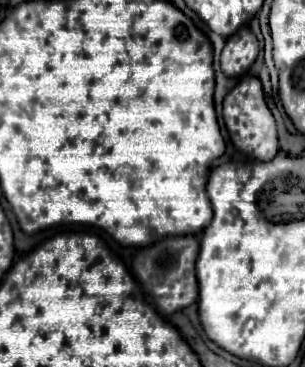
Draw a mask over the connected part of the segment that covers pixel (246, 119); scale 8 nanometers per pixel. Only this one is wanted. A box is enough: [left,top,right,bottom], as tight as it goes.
[223,76,279,162]

